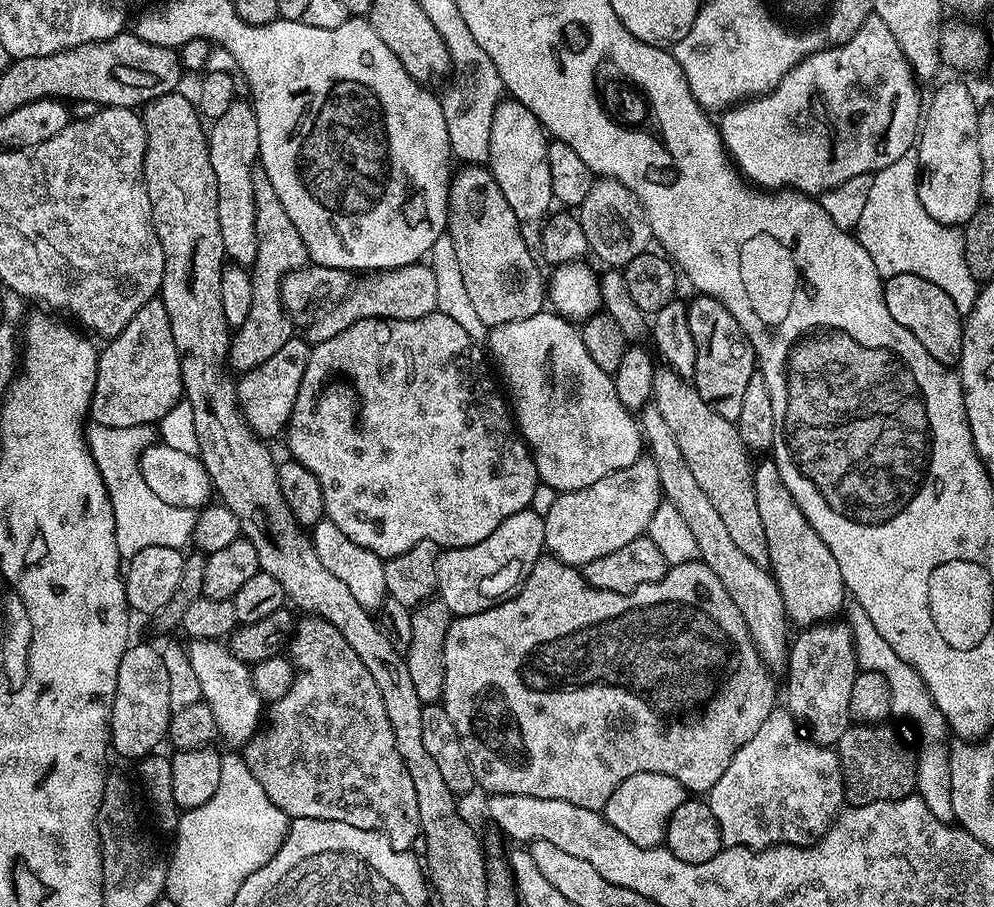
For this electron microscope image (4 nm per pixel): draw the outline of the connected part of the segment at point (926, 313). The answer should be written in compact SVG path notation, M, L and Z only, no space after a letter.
M894 274L884 280L884 301L890 318L898 326L906 326L936 361L945 366L959 365L964 320L946 290L934 286L934 282L926 282L926 278L918 278L918 274Z

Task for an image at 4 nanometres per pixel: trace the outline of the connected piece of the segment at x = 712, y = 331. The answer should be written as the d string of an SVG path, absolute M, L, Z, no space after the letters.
M696 294L693 297L687 301L687 306L690 338L694 338L696 351L694 387L713 410L722 414L722 418L734 422L742 410L742 394L746 394L746 385L758 368L756 351L738 324L738 318L734 318L722 302L715 296Z

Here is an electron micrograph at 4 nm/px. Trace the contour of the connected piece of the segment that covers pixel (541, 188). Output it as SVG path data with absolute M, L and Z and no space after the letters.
M511 98L501 99L495 110L494 122L491 123L487 165L492 177L498 182L498 190L502 190L502 198L510 202L510 210L514 210L520 220L522 238L533 250L540 247L540 223L549 215L548 207L554 204L550 186L549 143L544 127L530 110L526 110L526 106L522 106L522 102Z

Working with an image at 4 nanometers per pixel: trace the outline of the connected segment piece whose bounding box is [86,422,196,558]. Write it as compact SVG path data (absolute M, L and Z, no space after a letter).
M95 422L86 428L88 449L102 474L102 482L108 491L110 506L114 510L114 534L121 557L130 558L146 546L170 546L183 549L192 538L196 516L191 508L170 506L146 486L140 473L140 453L153 443L153 425L122 426L111 428Z

